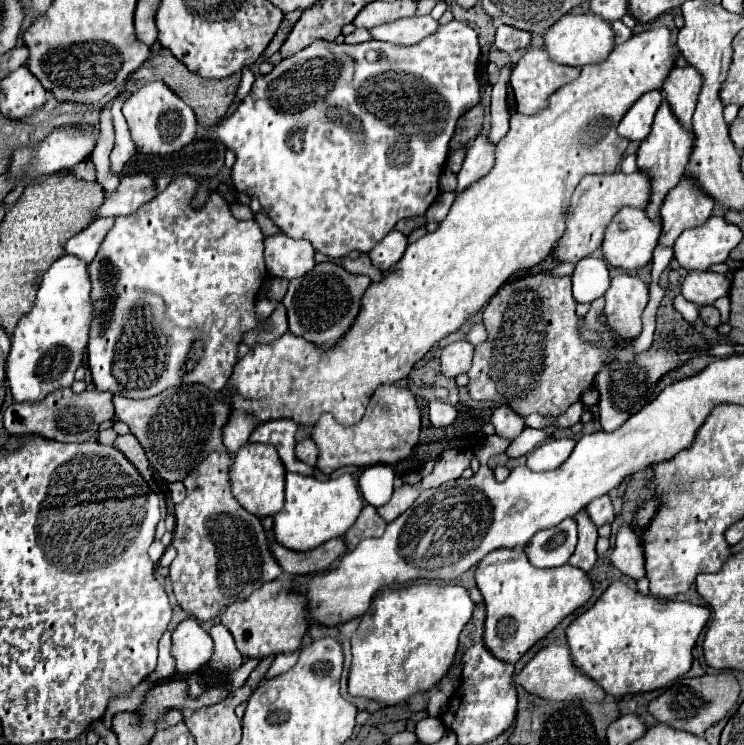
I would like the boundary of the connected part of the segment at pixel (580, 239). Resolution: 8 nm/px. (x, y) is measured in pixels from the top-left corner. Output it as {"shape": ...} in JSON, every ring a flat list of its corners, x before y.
{"shape":[[613,172,603,176,585,176,571,198,567,228,553,250,553,260,579,262,581,258,591,256,591,252,595,252,601,246,603,232,613,220,613,216,625,206,643,210,649,202,649,194,651,194,651,182,643,172,633,172,629,176,625,176,623,172]]}

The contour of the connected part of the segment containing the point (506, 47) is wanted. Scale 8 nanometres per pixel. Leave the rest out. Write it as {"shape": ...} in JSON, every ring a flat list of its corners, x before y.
{"shape":[[499,26,497,32,495,32,495,46,497,50,501,52,515,52,515,50,521,50,521,48,527,48,531,42,531,34,529,32,521,32,517,28,511,28,511,26]]}

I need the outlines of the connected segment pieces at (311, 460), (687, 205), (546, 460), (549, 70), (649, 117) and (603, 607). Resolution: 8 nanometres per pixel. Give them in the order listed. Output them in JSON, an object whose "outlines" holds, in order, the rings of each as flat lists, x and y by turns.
{"outlines":[[[305,438,303,442,297,444,295,454,297,454,297,458,299,458,301,462,305,462,305,464,309,464,309,466,315,466,315,464,317,464,319,450,317,450,317,446,315,446,315,442,313,442,311,438]],[[681,180,665,198,661,208,661,236,659,244,673,246,683,230,689,226,701,226,713,210,711,196,699,192,691,180]],[[561,438,561,440,549,440,541,446,537,446,529,456,527,456,527,466,535,472,545,472,545,470,555,470,559,468,569,454,575,448,573,438]],[[529,48,515,64,511,78,509,78,513,94,515,94,515,102,517,102,517,112,533,116,535,112,539,112,539,108,543,108,543,104,547,104,547,100,553,92,557,92,567,82,573,82,579,76,579,72,581,72,581,68,563,66,563,64,553,62,543,48]],[[651,90,647,94,643,94,627,112,627,116,623,116,623,120,617,126,619,136,629,138,629,140,643,140,653,124,653,116,659,108,659,104,663,102,663,96,659,90]],[[613,582,587,612,567,626,565,634,575,668,595,680,605,694,645,694,689,672,693,646,709,616,709,608,643,596,623,582]]]}

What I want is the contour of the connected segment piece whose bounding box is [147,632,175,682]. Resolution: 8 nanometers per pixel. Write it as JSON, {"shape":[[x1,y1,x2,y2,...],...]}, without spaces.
{"shape":[[165,632,163,638,159,640,159,664,157,664,157,670,147,676,147,680,153,680,153,682,159,682,159,680,165,680,169,676,175,674,175,666,173,666,173,658,171,658,171,632]]}

